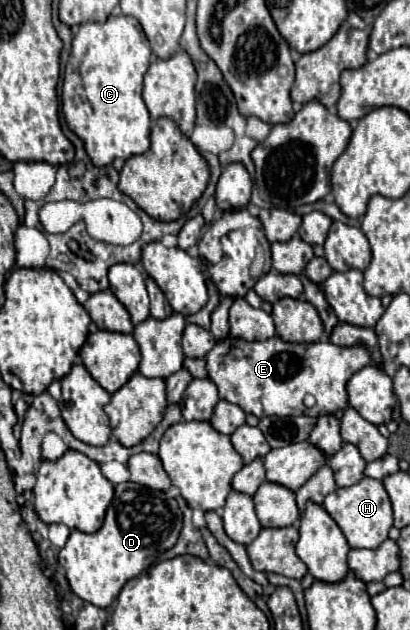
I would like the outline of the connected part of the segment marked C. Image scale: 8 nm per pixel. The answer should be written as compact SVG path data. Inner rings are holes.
M110 17L106 23L84 23L72 39L72 51L64 69L62 111L70 131L74 131L86 147L90 161L96 167L106 167L114 159L126 161L132 155L142 155L150 147L150 115L142 101L142 79L150 65L150 43L134 17ZM72 85L82 85L78 103L72 101Z

